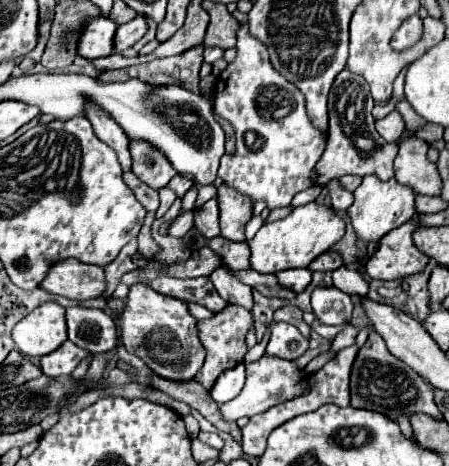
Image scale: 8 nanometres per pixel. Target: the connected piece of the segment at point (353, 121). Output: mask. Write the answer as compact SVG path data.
M343 69L331 87L329 93L329 139L323 157L319 159L315 171L319 173L317 185L325 185L331 179L339 179L343 175L377 175L383 181L389 181L393 171L393 159L397 153L397 145L389 145L379 137L375 129L375 119L371 115L373 97L367 89L367 81L349 69Z

